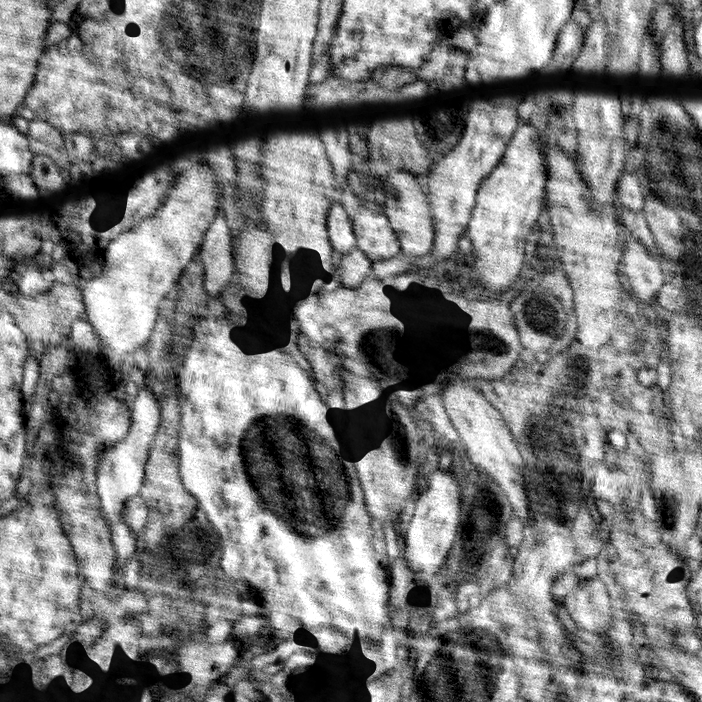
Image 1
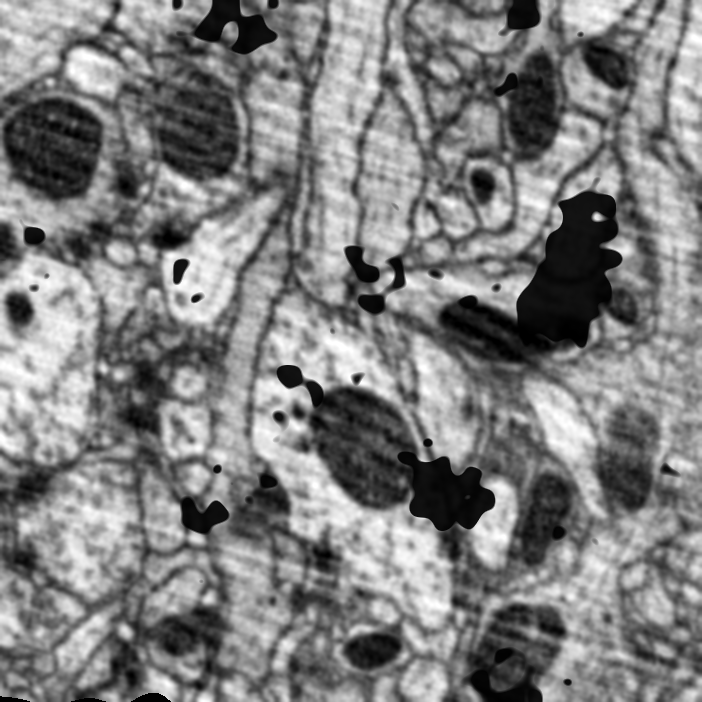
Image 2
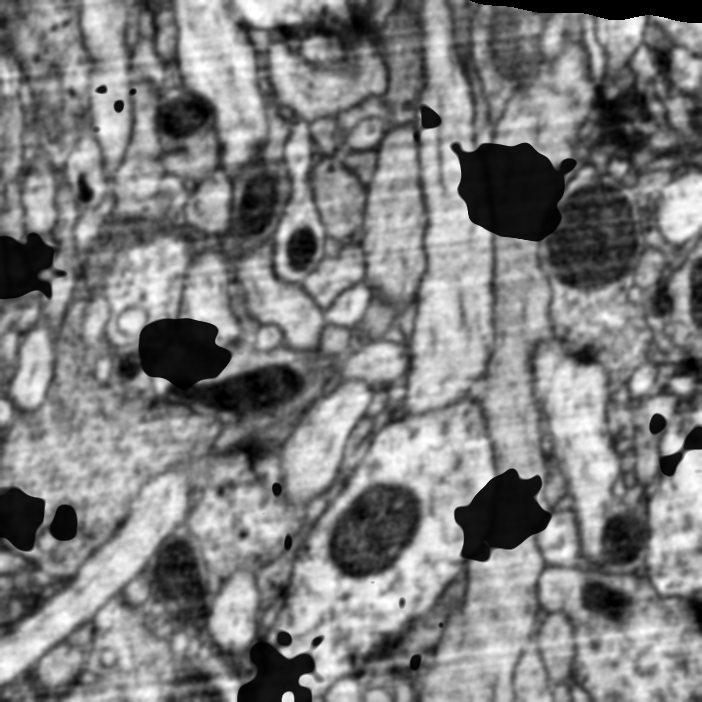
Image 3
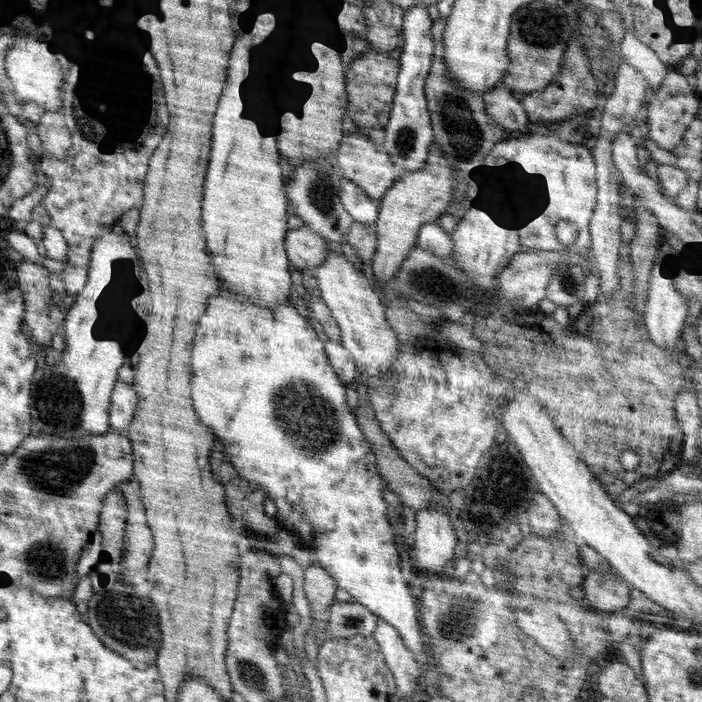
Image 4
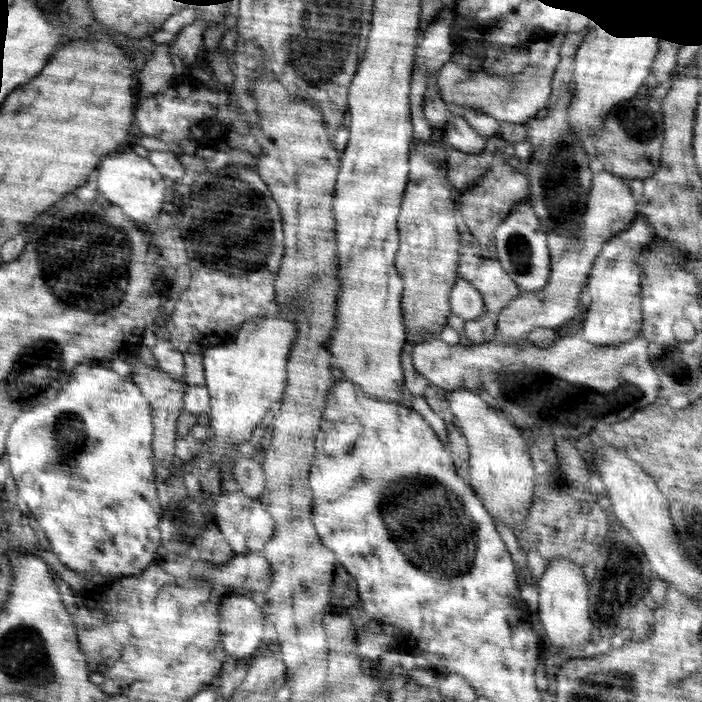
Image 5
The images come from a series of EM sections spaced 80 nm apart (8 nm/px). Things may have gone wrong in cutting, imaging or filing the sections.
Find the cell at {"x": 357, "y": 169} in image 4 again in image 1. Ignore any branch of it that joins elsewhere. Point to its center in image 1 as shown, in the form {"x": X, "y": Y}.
{"x": 373, "y": 233}

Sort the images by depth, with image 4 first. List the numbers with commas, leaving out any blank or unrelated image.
4, 3, 5, 2, 1

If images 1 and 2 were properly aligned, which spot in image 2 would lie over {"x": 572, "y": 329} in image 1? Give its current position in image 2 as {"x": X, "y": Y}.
{"x": 649, "y": 317}

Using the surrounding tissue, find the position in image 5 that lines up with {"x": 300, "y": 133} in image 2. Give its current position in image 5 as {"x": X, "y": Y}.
{"x": 334, "y": 219}

